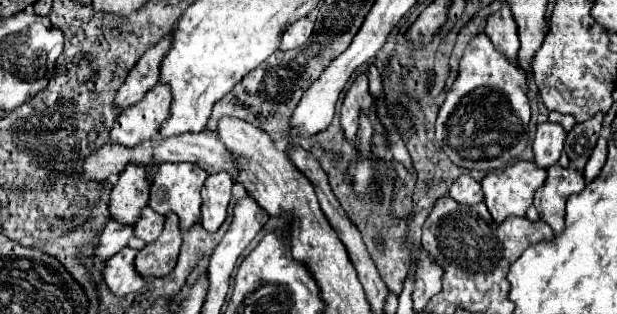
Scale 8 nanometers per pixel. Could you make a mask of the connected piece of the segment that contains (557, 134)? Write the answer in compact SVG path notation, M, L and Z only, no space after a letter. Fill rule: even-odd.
M543 122L541 126L537 126L537 136L535 136L535 142L533 142L535 164L541 166L541 168L553 166L561 156L565 136L567 136L567 132L563 130L561 124Z

